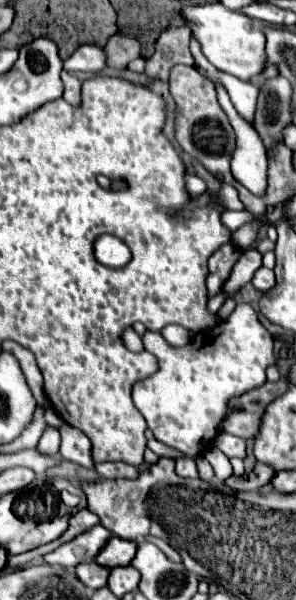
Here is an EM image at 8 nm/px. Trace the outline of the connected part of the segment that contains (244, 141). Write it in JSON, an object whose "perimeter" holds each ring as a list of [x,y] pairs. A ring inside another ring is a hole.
{"perimeter":[[[216,83],[216,93],[222,109],[226,111],[234,131],[236,131],[236,151],[232,157],[232,175],[238,183],[242,183],[250,193],[264,197],[268,185],[268,157],[266,149],[262,149],[262,141],[258,141],[258,133],[254,127],[244,121],[234,105],[228,99],[226,89]]]}

